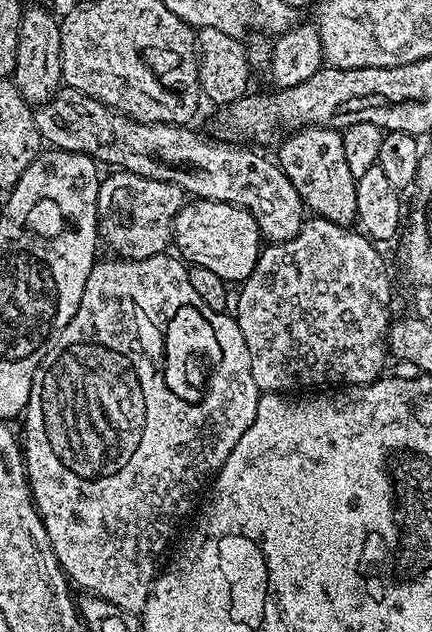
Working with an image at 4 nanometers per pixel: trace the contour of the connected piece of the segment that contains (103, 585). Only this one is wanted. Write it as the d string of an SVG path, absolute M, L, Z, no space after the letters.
M178 255L150 256L144 260L107 259L111 260L96 259L85 282L77 314L73 314L71 321L61 329L51 344L49 354L45 354L39 369L35 371L25 409L27 421L21 431L21 447L27 465L31 499L35 502L35 509L43 520L51 549L55 551L55 557L59 559L68 581L72 585L80 584L84 593L100 596L121 610L139 614L147 604L147 597L151 595L155 577L160 571L159 555L166 550L167 543L174 538L183 519L194 510L203 487L206 484L208 487L213 474L218 473L225 458L229 458L233 446L241 442L241 434L253 426L261 393L253 382L249 346L245 346L239 323L234 315L209 310L209 306L201 302L201 297L189 282L188 265Z

